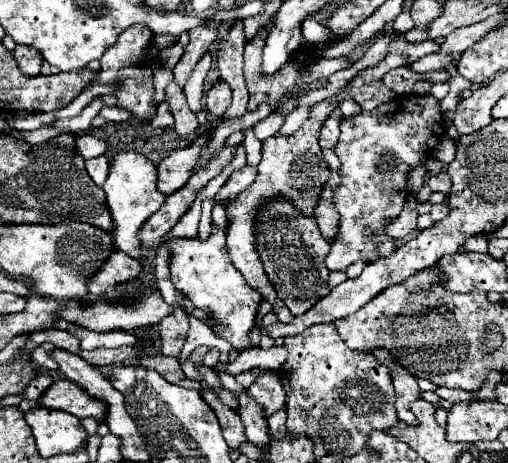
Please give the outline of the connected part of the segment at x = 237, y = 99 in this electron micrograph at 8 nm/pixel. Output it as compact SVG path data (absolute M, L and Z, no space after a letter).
M236 20L228 30L228 34L224 36L224 42L218 44L220 76L232 88L232 106L226 112L230 118L242 118L246 114L246 104L248 104L248 90L242 74L244 46L246 46L244 24L242 20Z

